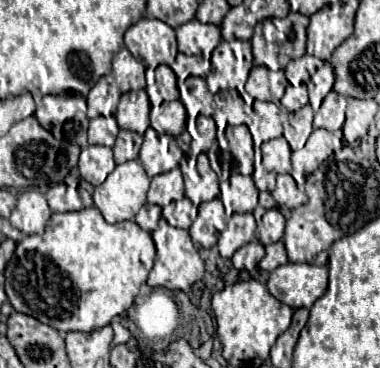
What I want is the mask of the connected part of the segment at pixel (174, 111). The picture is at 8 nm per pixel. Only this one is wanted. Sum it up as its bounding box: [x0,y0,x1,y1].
[158,101,186,137]

